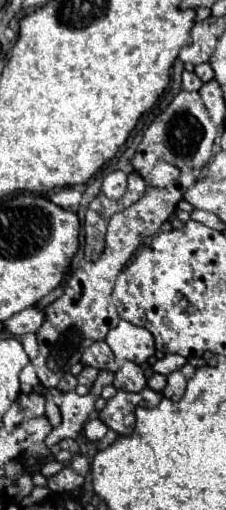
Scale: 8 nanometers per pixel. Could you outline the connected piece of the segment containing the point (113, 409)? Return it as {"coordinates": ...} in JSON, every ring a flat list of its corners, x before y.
{"coordinates":[[143,389,141,393,129,393,129,391,117,391,105,405,103,411,97,413,99,421,105,423,111,431,117,435,129,437,135,427,135,407,145,405,145,403,159,403,161,393,155,393,151,389]]}

